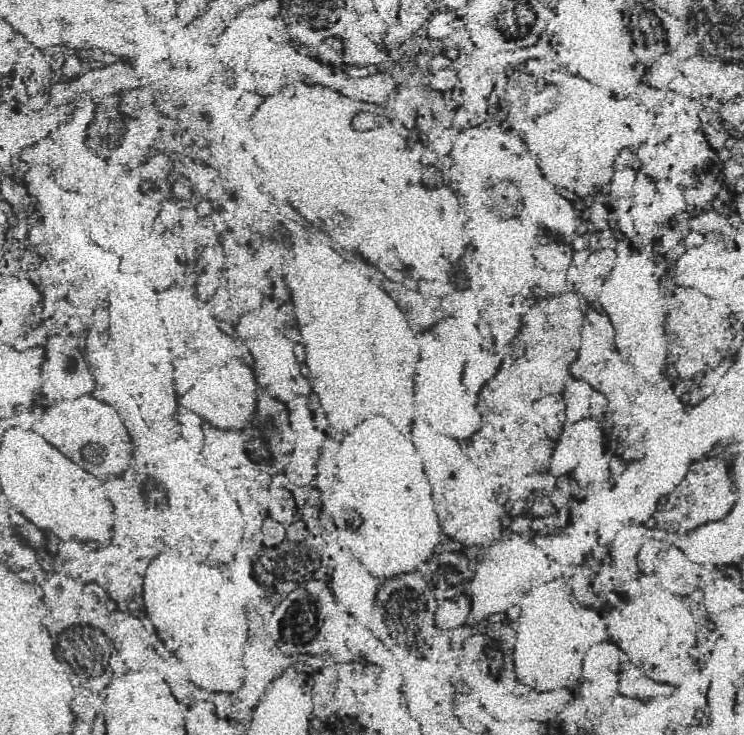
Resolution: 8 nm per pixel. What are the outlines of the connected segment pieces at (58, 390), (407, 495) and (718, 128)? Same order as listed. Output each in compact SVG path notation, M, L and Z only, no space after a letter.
M47 336L45 352L47 362L43 366L41 392L49 400L75 400L89 392L93 374L79 348L69 340Z
M367 416L353 428L353 432L341 434L339 444L337 440L331 440L329 448L321 448L319 460L335 460L333 478L329 480L331 484L325 492L321 492L323 508L333 518L347 548L371 576L387 578L393 574L411 572L429 558L439 542L441 530L431 504L431 488L423 472L423 462L411 440L399 434L385 416Z
M709 120L709 122L705 124L705 138L707 138L707 142L709 142L709 146L711 146L713 150L725 148L727 134L725 134L725 130L723 130L723 126L721 126L719 120Z

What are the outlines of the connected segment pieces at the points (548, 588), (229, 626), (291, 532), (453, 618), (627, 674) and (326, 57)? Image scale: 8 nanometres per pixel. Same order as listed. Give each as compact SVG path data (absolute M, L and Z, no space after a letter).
M557 578L533 586L521 602L521 616L517 620L517 646L513 652L513 670L517 680L535 692L573 686L581 660L581 650L605 638L605 622L601 614L587 608L579 600L573 604L571 582Z
M159 554L147 566L143 600L159 638L177 654L193 684L219 692L241 688L243 656L249 646L245 598L219 568L187 556Z
M297 520L293 524L287 526L287 536L293 540L293 542L301 542L307 538L307 528L303 524L303 520Z
M461 594L453 600L443 600L439 602L439 608L435 612L435 624L443 630L461 626L467 620L469 612L471 612L471 604L467 594Z
M625 664L619 672L619 694L625 698L637 698L637 700L653 700L661 696L669 696L673 692L673 686L659 684L653 680L647 680L643 674L639 674L631 664Z
M327 38L317 48L317 58L323 64L329 64L329 68L343 68L343 44L337 38Z

